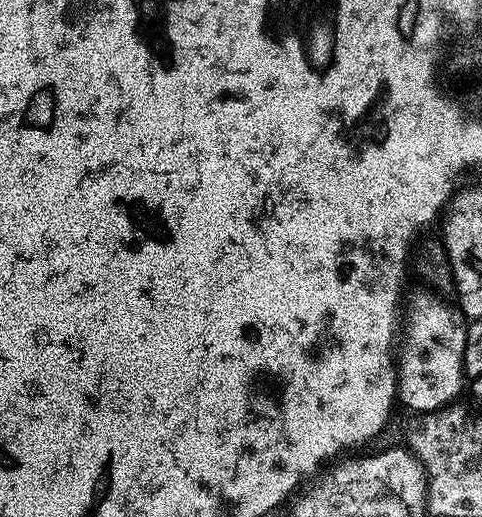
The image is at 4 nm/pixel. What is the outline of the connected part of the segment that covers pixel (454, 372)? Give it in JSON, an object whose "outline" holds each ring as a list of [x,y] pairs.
{"outline":[[[421,299],[410,309],[409,325],[403,329],[405,352],[399,355],[397,393],[400,406],[410,407],[416,413],[439,411],[450,406],[466,386],[463,365],[466,324],[454,308],[453,311],[437,299]]]}

